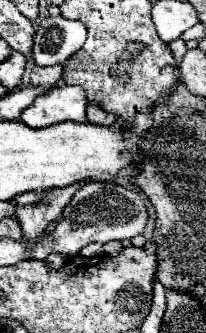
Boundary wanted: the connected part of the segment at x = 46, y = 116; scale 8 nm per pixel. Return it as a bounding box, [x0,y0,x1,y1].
[20,85,86,129]

